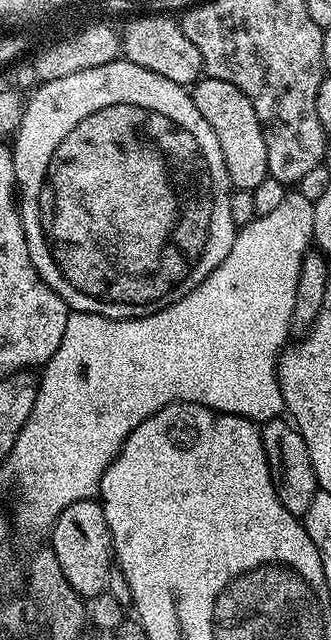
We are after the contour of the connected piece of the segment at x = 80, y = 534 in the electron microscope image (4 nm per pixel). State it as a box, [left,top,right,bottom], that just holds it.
[51,498,115,601]

